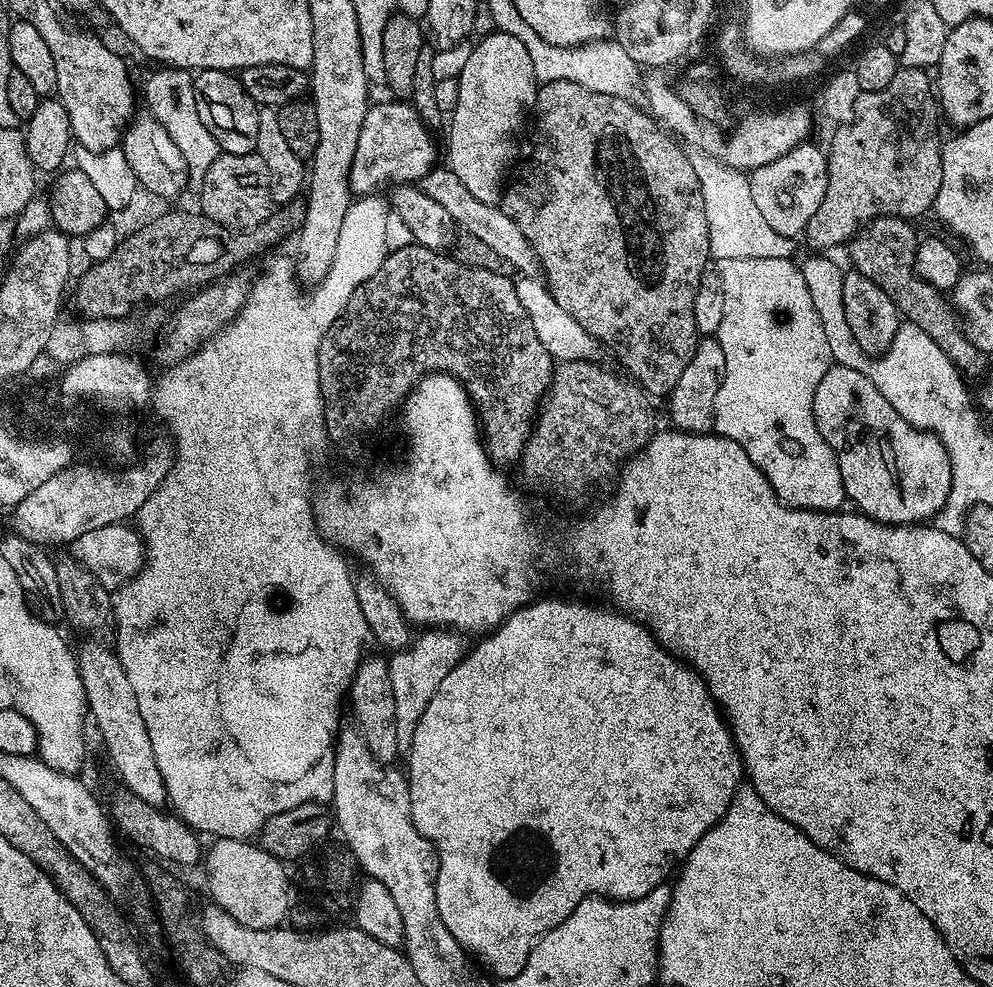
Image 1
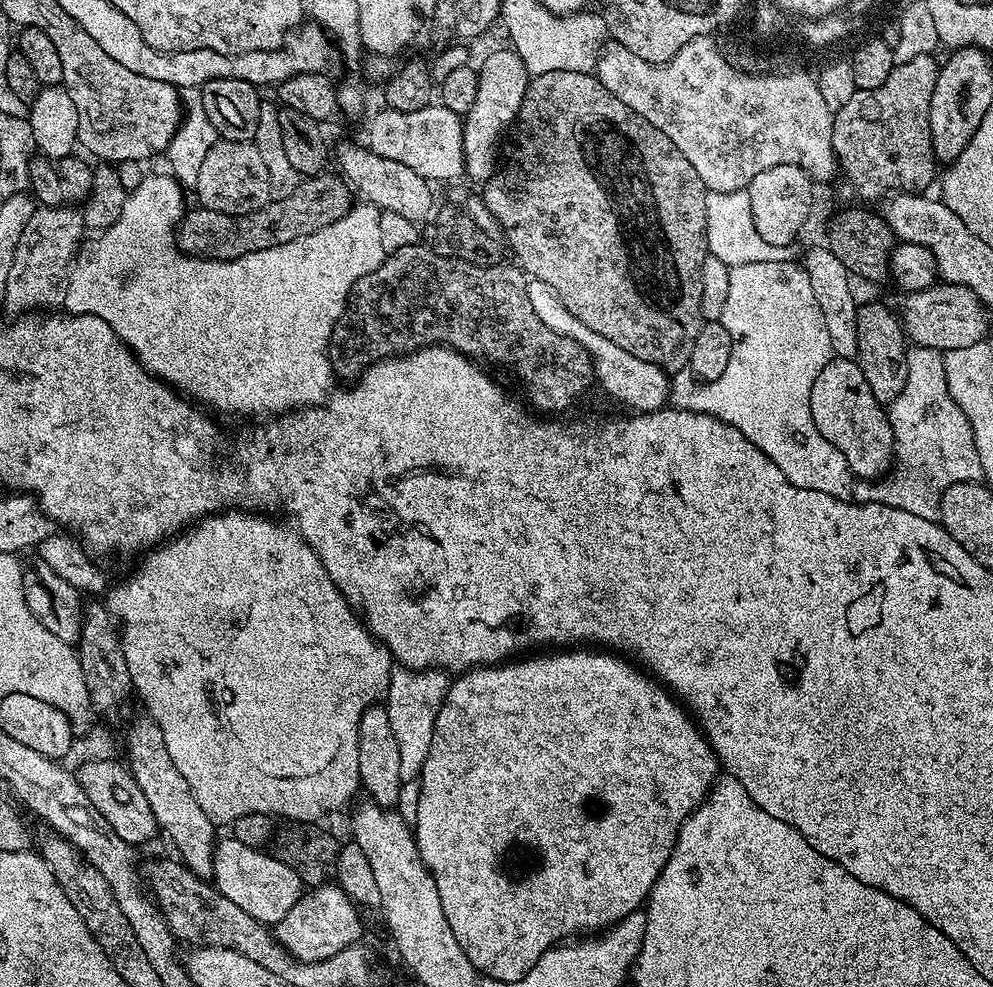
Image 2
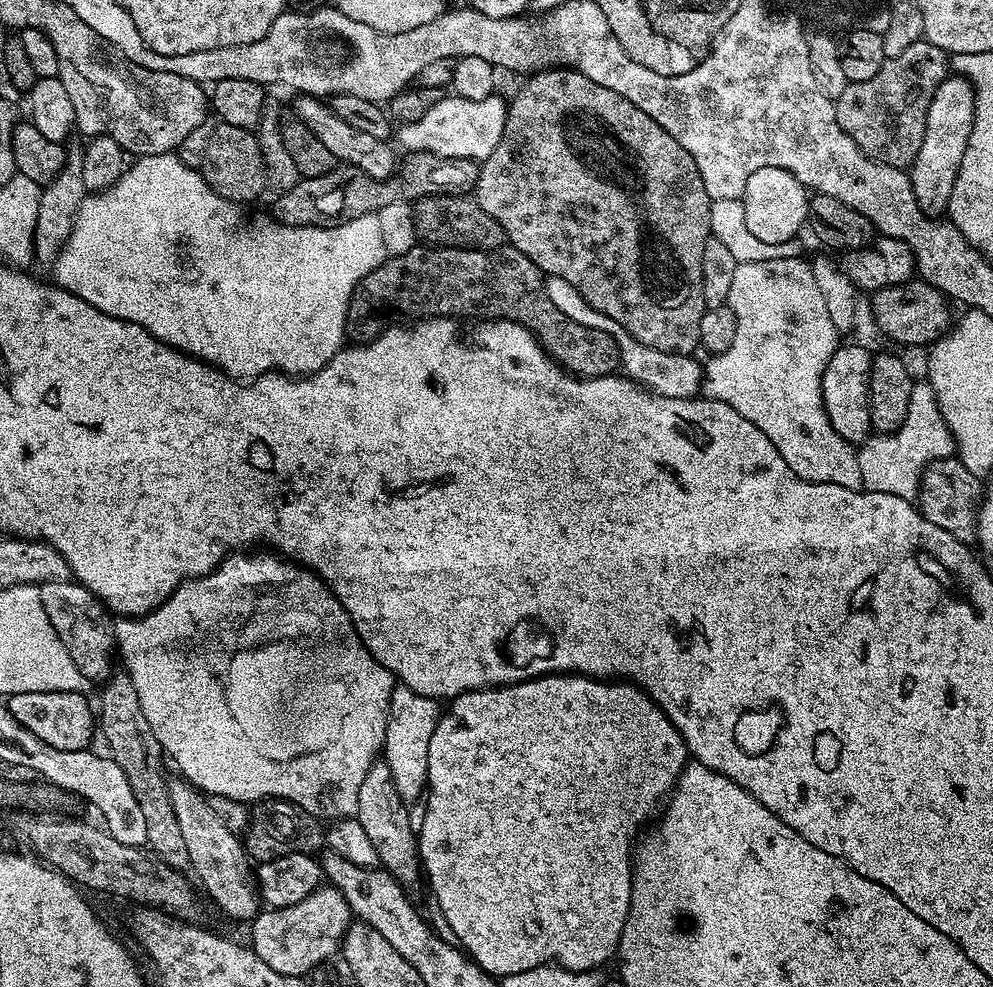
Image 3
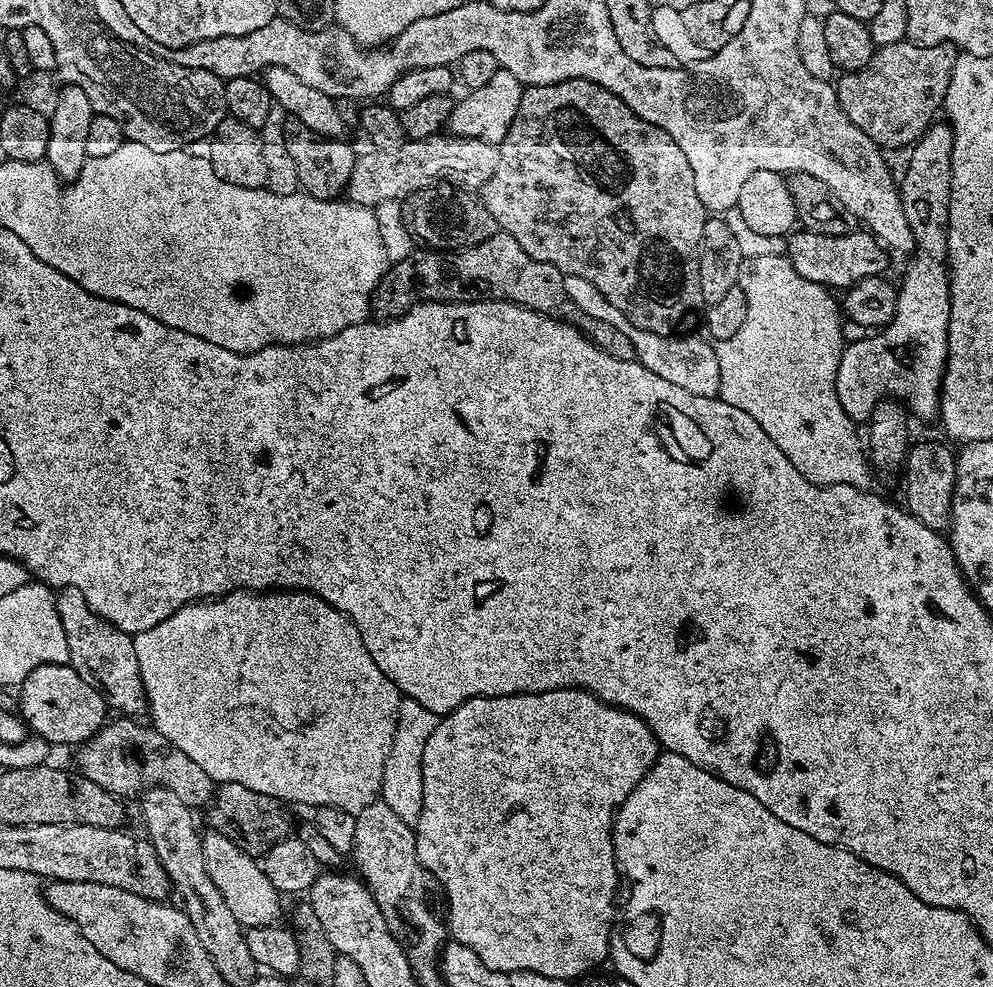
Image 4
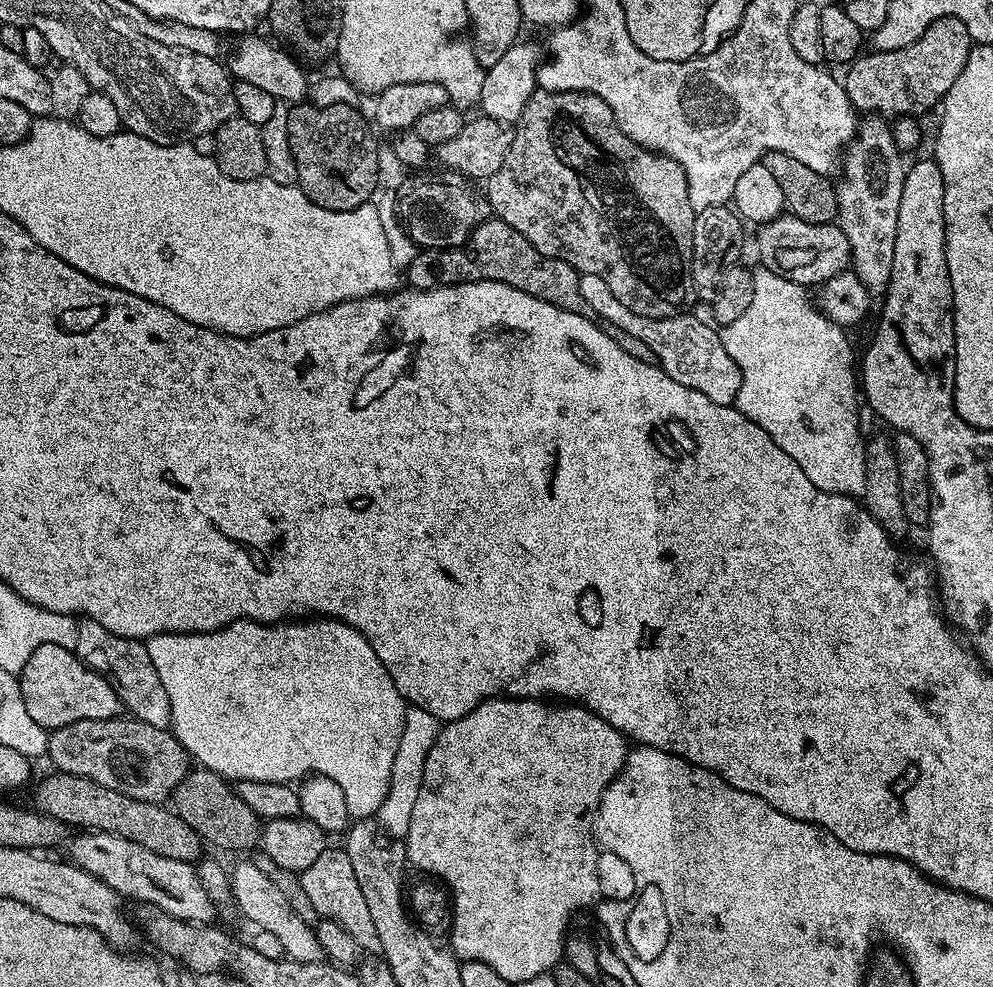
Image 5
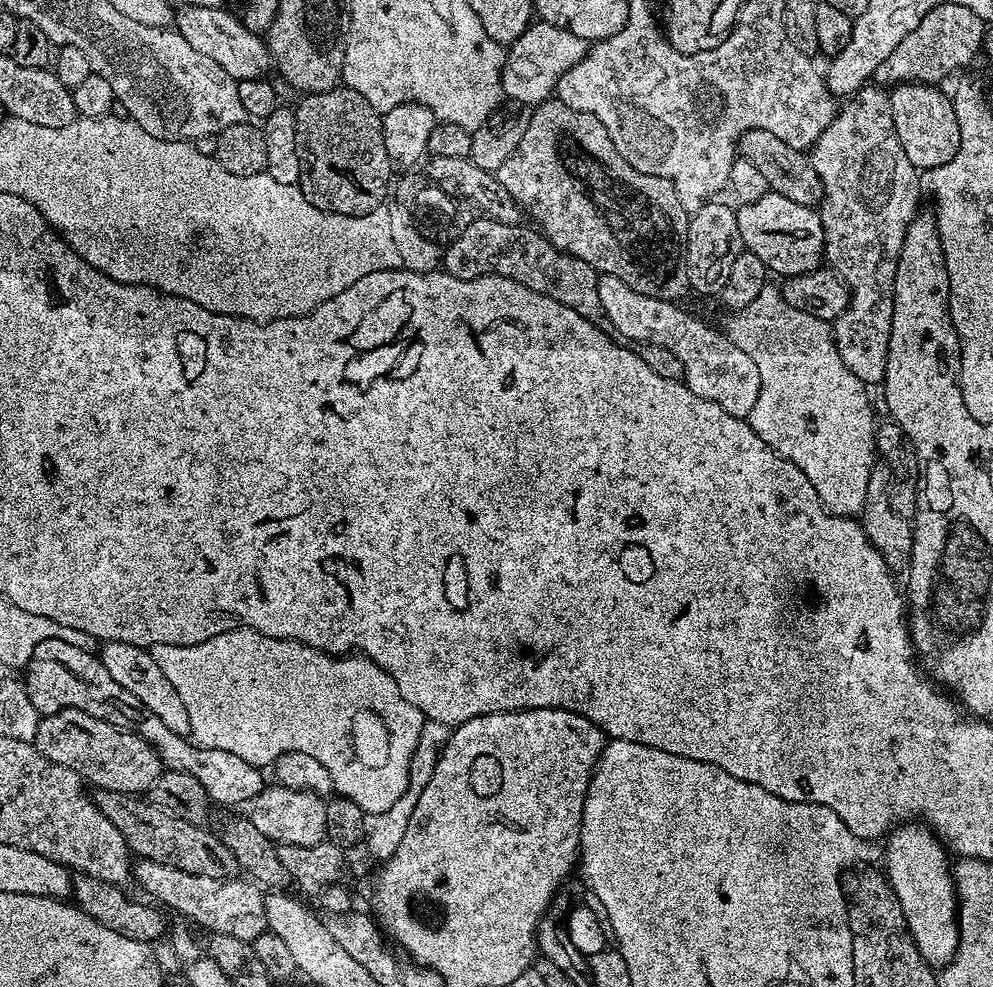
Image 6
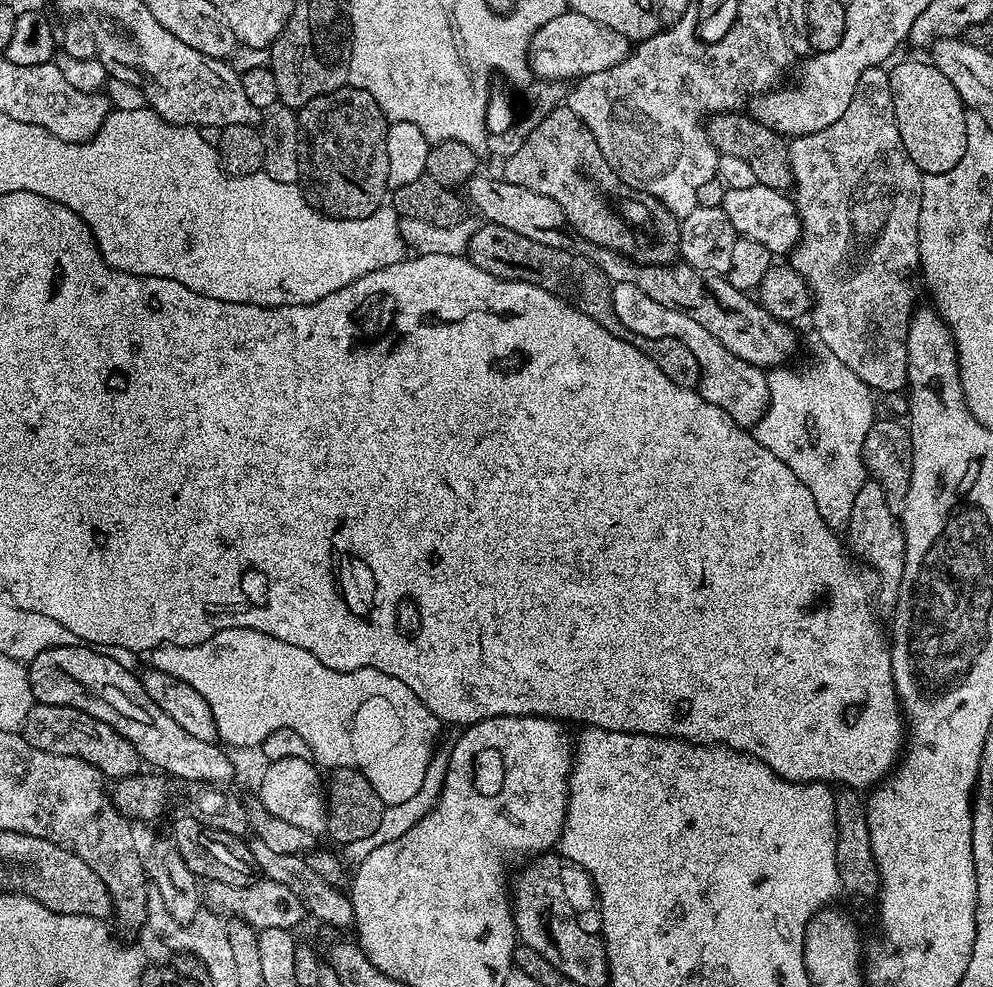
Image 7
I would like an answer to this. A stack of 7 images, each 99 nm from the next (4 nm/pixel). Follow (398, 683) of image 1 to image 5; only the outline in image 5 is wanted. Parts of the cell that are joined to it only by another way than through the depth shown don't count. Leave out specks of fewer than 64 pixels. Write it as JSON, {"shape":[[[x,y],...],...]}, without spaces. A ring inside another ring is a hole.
{"shape":[[[409,707],[405,711],[402,737],[399,738],[393,769],[390,772],[390,786],[376,815],[377,824],[388,836],[403,839],[408,835],[410,817],[414,812],[415,799],[418,798],[418,790],[421,789],[424,777],[426,755],[437,740],[441,727],[441,721],[420,707]]]}

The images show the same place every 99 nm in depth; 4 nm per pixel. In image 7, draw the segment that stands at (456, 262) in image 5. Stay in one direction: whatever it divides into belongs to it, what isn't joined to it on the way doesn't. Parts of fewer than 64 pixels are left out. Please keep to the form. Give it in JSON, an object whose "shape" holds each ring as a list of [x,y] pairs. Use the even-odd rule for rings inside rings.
{"shape":[[[487,222],[481,225],[473,231],[466,253],[478,270],[486,270],[486,274],[494,274],[499,280],[521,280],[530,286],[538,286],[559,300],[574,305],[579,312],[586,314],[586,318],[610,330],[610,334],[625,335],[622,322],[618,322],[618,314],[614,314],[613,283],[587,256],[567,248],[542,246],[542,242],[533,242],[523,234],[506,230],[506,226]]]}

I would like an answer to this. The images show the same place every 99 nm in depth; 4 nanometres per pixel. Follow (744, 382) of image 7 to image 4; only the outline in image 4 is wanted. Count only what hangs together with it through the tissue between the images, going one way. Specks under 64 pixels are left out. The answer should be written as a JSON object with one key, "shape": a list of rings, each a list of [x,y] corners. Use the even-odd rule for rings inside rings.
{"shape":[[[628,324],[624,328],[624,333],[626,338],[630,338],[630,342],[634,342],[636,359],[642,366],[646,366],[646,370],[654,370],[658,378],[666,378],[666,382],[674,382],[674,386],[690,390],[690,394],[698,394],[702,398],[719,397],[720,371],[716,349],[703,335],[702,337],[680,336],[681,334],[659,336],[653,332],[645,332],[637,324]]]}

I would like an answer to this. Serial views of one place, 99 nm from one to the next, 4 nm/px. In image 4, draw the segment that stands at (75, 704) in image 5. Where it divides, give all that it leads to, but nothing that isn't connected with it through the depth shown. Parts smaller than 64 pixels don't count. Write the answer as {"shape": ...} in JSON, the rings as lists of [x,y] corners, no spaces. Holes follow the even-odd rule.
{"shape":[[[40,664],[18,686],[20,710],[27,731],[52,746],[79,746],[109,719],[110,709],[104,696],[90,682],[76,673],[71,664]]]}

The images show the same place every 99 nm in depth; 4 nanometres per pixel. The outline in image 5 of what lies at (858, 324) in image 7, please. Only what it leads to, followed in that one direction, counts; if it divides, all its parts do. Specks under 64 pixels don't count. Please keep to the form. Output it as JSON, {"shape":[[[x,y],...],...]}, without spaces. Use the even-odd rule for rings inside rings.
{"shape":[[[875,114],[869,115],[859,121],[856,137],[843,153],[844,181],[836,184],[836,214],[842,234],[846,234],[852,247],[851,271],[876,298],[887,293],[894,262],[898,202],[902,202],[902,182],[906,171],[903,158],[889,121]]]}

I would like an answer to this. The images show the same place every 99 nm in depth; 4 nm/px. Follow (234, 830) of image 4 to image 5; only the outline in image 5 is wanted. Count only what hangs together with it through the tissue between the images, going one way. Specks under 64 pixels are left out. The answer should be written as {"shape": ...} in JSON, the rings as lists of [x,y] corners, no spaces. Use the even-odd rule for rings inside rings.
{"shape":[[[197,767],[189,771],[174,793],[174,811],[182,817],[186,826],[196,831],[197,837],[224,852],[244,852],[256,848],[262,831],[261,817],[257,816],[242,798],[238,798],[235,787],[209,768]]]}

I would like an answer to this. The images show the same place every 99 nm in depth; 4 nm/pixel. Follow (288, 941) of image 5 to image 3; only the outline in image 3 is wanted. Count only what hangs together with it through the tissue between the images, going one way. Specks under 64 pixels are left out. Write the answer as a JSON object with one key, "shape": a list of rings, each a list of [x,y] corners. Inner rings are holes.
{"shape":[[[183,778],[175,779],[168,783],[168,797],[185,840],[191,871],[194,870],[209,896],[228,917],[250,922],[260,911],[260,899],[243,841],[237,833],[227,829],[215,807],[199,789]]]}

